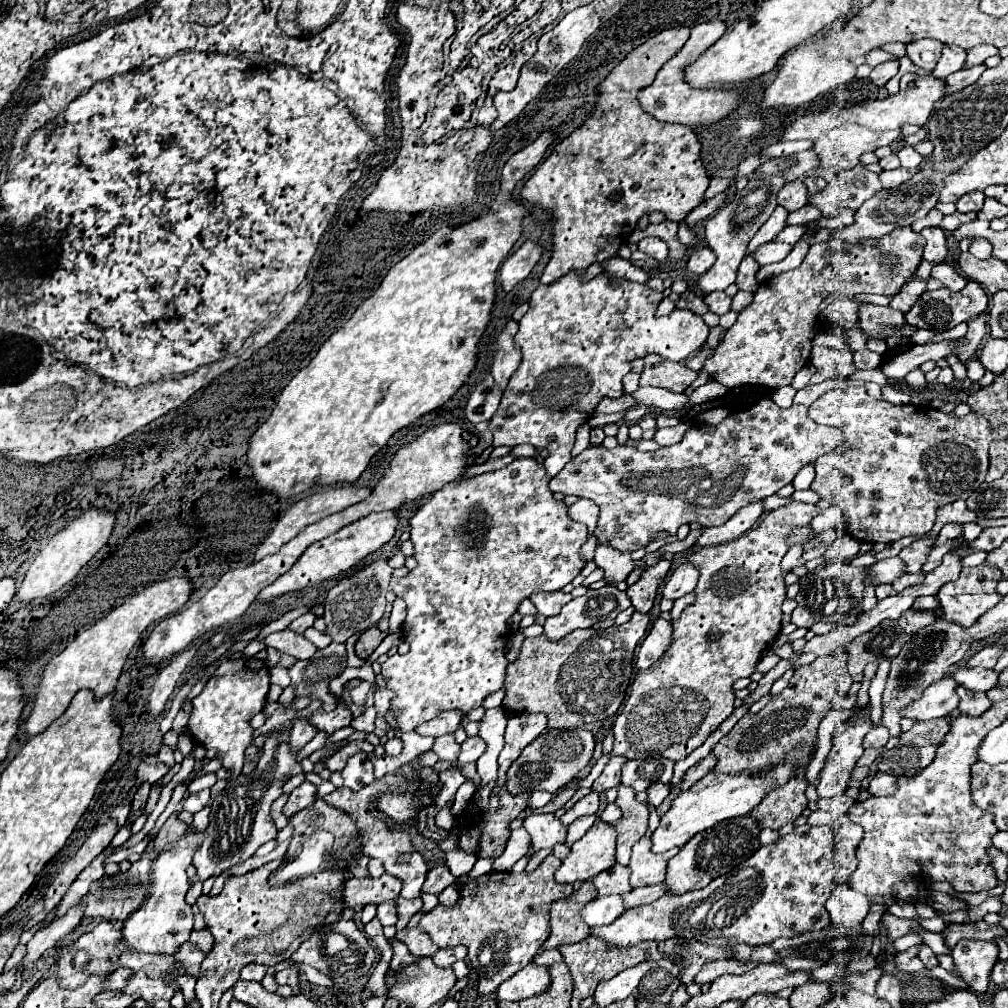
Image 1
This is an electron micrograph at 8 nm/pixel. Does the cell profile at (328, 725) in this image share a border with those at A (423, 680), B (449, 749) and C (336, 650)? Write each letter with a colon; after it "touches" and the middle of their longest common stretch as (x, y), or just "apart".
A: apart
B: apart
C: touches (329, 711)

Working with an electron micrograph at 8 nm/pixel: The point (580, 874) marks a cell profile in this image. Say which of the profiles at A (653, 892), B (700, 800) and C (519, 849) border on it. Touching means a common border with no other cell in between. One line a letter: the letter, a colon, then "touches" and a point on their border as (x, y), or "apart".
A: apart
B: apart
C: apart

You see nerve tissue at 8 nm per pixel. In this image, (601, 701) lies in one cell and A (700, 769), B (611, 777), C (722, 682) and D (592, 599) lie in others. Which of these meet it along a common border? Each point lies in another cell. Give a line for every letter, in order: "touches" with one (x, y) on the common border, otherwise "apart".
A: apart
B: apart
C: touches (626, 693)
D: touches (566, 634)

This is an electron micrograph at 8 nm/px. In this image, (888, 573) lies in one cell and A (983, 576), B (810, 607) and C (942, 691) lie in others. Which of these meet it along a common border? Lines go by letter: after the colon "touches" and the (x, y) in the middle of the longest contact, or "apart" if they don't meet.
A: apart
B: touches (864, 578)
C: apart

